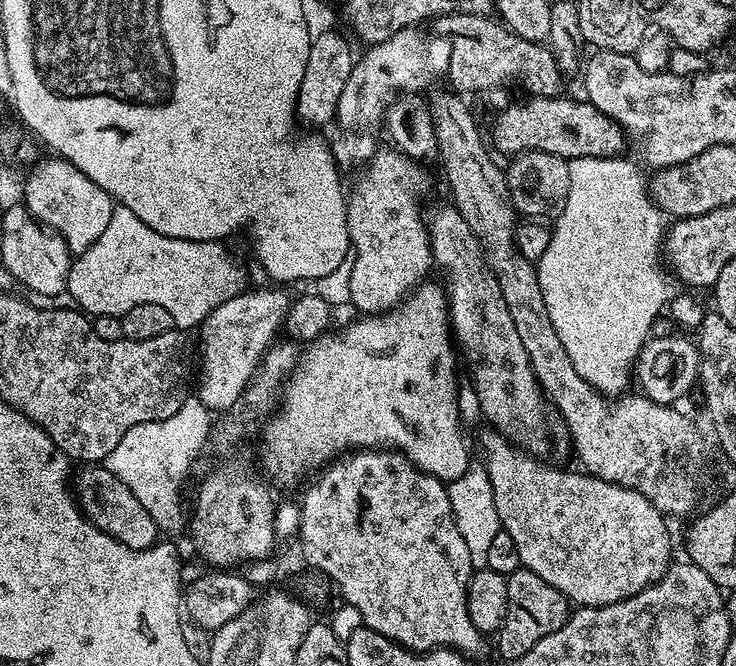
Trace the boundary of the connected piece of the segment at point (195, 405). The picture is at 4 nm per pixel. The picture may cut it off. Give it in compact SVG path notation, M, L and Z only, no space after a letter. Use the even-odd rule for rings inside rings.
M189 398L172 417L160 421L148 421L134 426L107 456L106 467L117 476L156 519L161 533L185 531L186 516L180 513L180 491L188 480L188 471L200 451L205 451L213 431L210 409L198 398Z

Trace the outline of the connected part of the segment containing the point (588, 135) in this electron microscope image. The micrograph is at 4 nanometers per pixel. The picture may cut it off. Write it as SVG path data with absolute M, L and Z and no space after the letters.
M532 96L521 104L502 109L492 124L491 147L497 153L509 154L545 151L563 156L567 161L577 160L579 156L619 157L626 141L624 129L588 103L587 99L567 100L566 96Z

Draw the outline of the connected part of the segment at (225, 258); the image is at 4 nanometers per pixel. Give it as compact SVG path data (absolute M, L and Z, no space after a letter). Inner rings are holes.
M116 206L112 209L106 230L102 230L102 238L98 238L94 246L90 246L73 259L72 268L68 271L66 292L77 300L75 303L85 313L93 317L122 317L134 310L134 306L154 302L154 306L163 306L170 318L174 318L177 329L196 330L216 307L245 291L244 272L240 269L239 262L223 248L224 246L219 240L179 240L163 236L146 226L146 222L142 222L142 218L134 214L134 210Z

